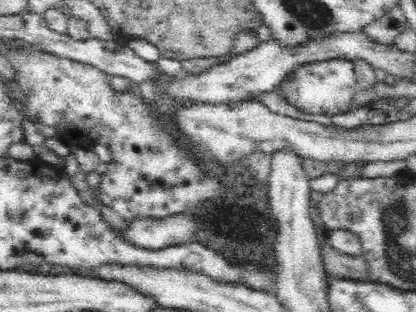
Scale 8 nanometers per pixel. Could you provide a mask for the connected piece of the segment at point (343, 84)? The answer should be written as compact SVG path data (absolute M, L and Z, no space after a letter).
M329 58L305 63L294 78L293 89L289 91L290 102L296 102L300 109L315 114L338 114L351 110L350 102L357 90L355 87L356 70L350 59Z

